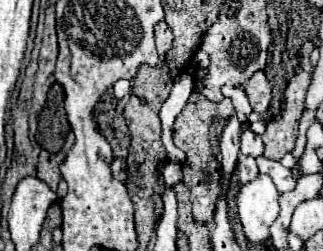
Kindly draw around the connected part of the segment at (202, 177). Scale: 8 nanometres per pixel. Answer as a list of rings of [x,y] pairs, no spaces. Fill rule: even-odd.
[[[191,93],[189,101],[185,103],[183,111],[177,115],[173,123],[173,141],[187,153],[187,161],[183,163],[183,183],[189,187],[191,193],[191,203],[193,203],[193,217],[195,221],[209,225],[213,221],[215,205],[217,199],[221,197],[221,165],[211,153],[211,143],[209,143],[209,125],[213,117],[225,117],[229,119],[233,115],[233,103],[229,97],[225,97],[219,103],[213,103],[205,99],[201,93]]]

